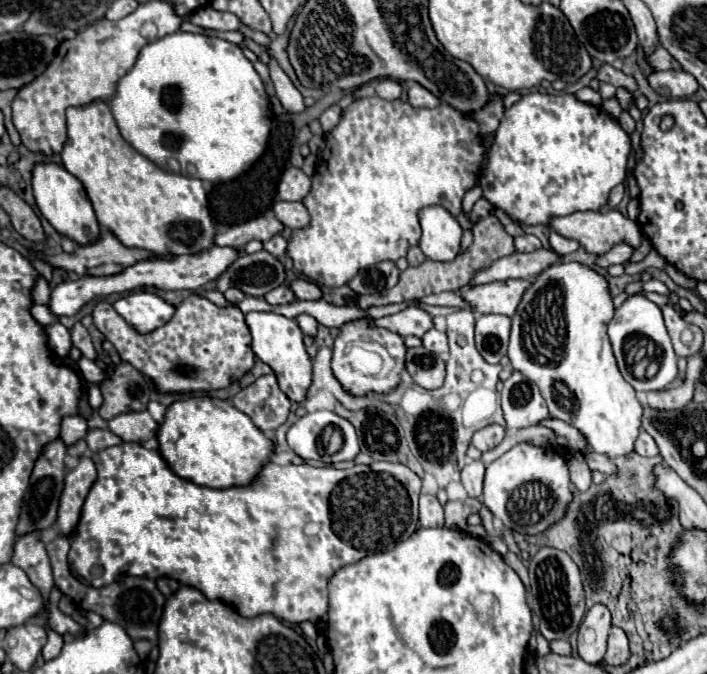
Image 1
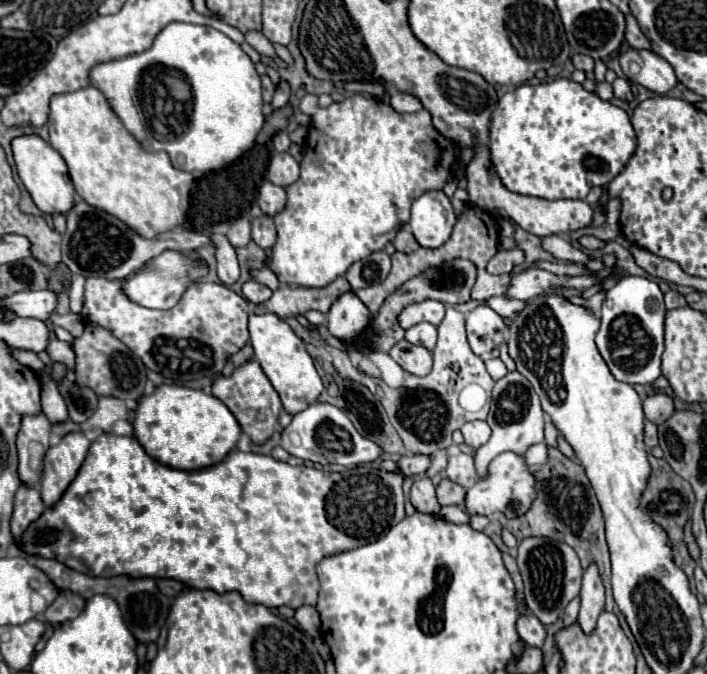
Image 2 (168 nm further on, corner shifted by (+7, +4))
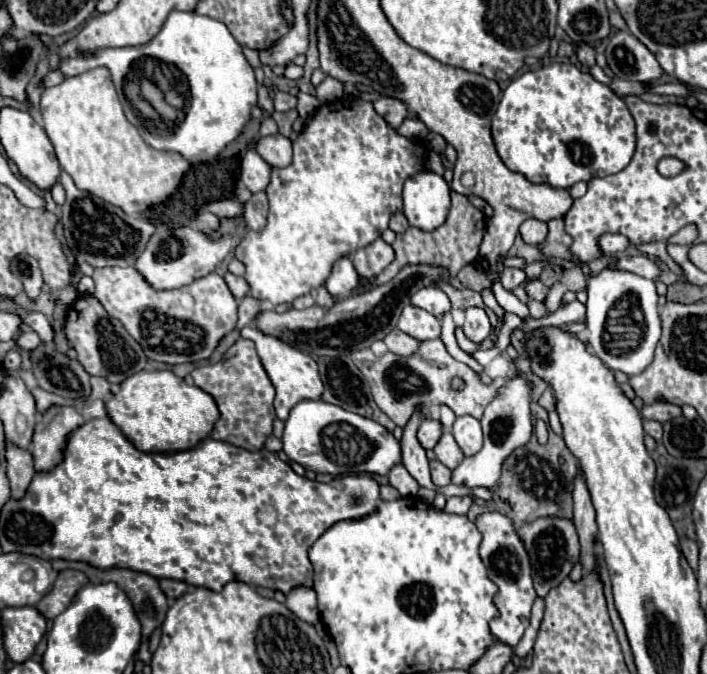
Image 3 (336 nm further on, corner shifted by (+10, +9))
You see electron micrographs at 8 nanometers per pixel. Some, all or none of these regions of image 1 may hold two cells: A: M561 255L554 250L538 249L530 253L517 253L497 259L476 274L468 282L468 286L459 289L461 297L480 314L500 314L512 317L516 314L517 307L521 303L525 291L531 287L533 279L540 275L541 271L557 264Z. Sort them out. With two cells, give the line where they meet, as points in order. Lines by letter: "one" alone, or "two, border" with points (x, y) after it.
A: two, border (532, 280), (505, 278), (503, 280), (493, 280), (484, 284), (468, 286)

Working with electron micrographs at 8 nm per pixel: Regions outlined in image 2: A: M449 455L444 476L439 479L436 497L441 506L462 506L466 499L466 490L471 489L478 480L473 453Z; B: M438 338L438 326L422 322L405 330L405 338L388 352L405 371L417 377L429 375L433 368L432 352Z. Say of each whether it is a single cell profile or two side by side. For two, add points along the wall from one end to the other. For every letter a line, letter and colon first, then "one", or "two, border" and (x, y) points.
A: two, border (443, 476), (460, 484), (465, 490)
B: two, border (404, 338), (413, 344), (424, 346), (431, 352)

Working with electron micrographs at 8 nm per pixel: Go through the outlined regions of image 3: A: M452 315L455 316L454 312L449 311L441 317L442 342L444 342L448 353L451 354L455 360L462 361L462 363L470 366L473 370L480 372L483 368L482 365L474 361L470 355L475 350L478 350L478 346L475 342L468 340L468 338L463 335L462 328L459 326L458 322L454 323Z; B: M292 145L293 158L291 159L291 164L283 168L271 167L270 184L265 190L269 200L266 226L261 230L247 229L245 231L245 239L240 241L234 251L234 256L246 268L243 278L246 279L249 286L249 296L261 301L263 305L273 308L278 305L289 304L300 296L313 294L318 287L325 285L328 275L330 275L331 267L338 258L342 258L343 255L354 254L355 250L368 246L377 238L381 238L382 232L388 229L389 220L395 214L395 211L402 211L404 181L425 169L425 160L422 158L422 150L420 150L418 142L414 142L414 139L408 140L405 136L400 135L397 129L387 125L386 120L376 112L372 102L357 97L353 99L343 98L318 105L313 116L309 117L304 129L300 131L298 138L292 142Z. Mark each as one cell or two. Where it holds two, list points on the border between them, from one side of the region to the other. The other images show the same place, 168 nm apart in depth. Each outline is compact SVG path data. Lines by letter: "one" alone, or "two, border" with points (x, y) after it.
A: two, border (458, 325), (453, 331), (454, 339), (457, 345), (469, 354)
B: one

